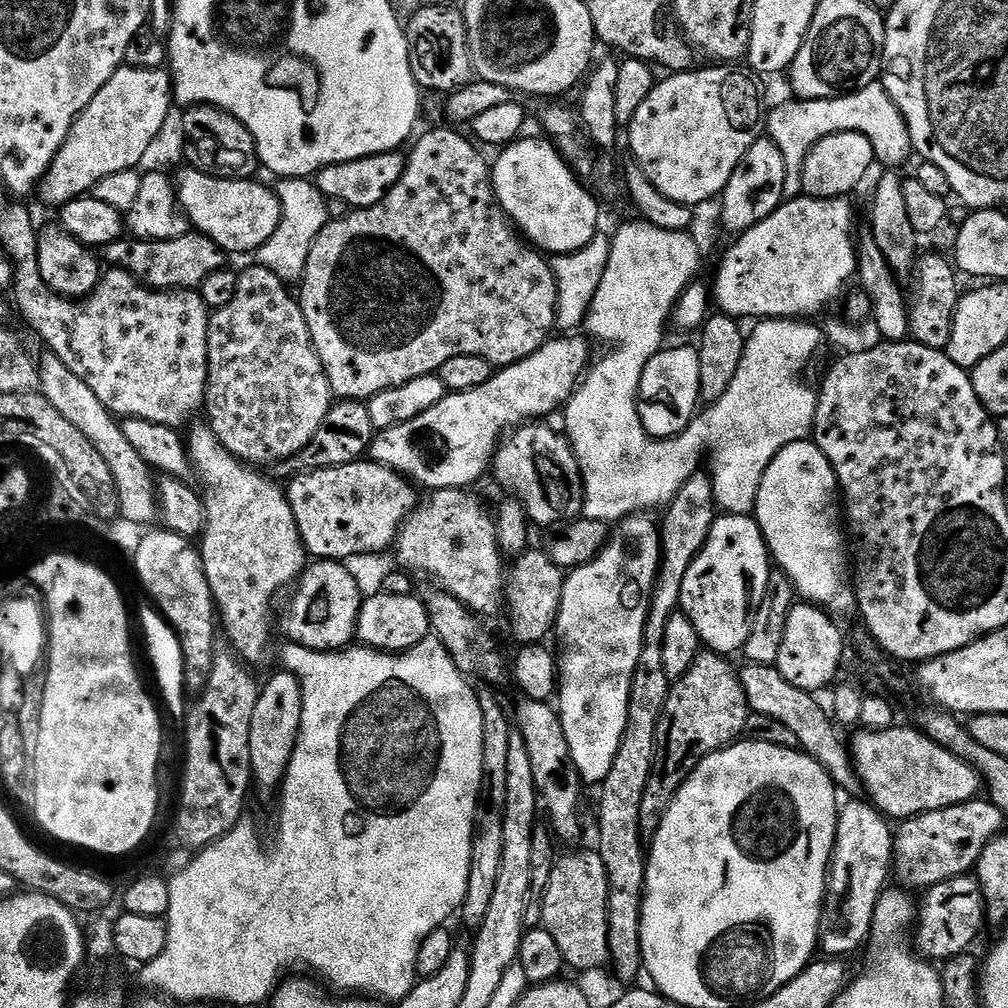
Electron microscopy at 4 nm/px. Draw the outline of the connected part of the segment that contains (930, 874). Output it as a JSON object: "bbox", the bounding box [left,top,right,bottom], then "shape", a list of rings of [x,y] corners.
{"bbox":[893,798,1006,890],"shape":[[[986,798],[968,800],[938,811],[924,812],[903,821],[894,834],[893,871],[903,887],[926,890],[967,875],[993,838],[1003,831],[1006,814]]]}

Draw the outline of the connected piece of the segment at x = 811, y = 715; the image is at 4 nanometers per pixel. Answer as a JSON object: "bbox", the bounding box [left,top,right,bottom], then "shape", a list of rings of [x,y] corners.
{"bbox":[738,664,862,798],"shape":[[[754,664],[745,665],[740,668],[738,675],[744,693],[747,696],[749,709],[756,713],[778,722],[786,728],[797,740],[797,745],[808,755],[815,758],[824,769],[837,789],[850,798],[857,797],[862,790],[862,785],[855,771],[855,765],[851,763],[849,751],[846,749],[837,734],[837,727],[833,719],[818,704],[818,699],[813,693],[798,690],[796,686],[790,685],[781,676],[781,672],[775,665]]]}

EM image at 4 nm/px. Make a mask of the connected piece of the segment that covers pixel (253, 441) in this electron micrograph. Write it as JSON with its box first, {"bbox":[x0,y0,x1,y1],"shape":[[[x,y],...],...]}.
{"bbox":[204,266,334,466],"shape":[[[254,266],[254,268],[246,269],[244,273],[241,271],[236,282],[236,293],[230,300],[230,304],[215,309],[208,321],[208,389],[204,399],[204,408],[206,413],[208,412],[209,420],[207,423],[211,425],[212,433],[222,442],[222,446],[228,451],[229,456],[234,456],[237,460],[249,462],[254,466],[260,466],[256,464],[271,466],[279,464],[281,460],[288,460],[291,456],[296,456],[307,446],[310,438],[314,438],[314,434],[318,434],[322,422],[328,416],[328,411],[334,406],[332,387],[312,345],[310,326],[306,326],[306,318],[300,309],[299,299],[294,295],[293,289],[291,292],[287,286],[289,285],[281,279],[279,274],[265,267]]]}

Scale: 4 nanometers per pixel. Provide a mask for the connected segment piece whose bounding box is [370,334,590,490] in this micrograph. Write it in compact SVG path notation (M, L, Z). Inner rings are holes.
M564 334L560 336L561 340L549 338L541 348L534 350L534 354L493 371L492 376L484 385L467 389L464 392L449 391L436 405L430 406L413 420L381 431L372 441L371 459L375 463L392 469L393 473L429 484L429 489L432 490L467 489L484 471L486 473L489 471L505 433L544 418L540 416L548 416L556 411L559 413L571 399L573 392L576 391L582 377L590 367L588 344L578 335L580 334Z

